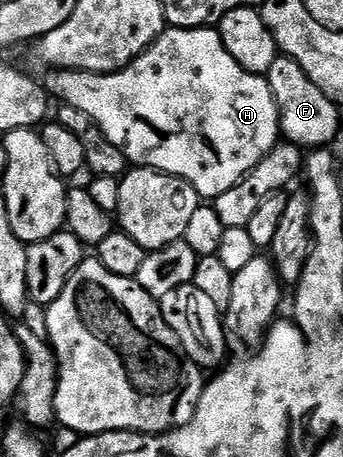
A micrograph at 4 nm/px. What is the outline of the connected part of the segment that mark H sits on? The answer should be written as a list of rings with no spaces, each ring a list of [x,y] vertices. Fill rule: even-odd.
[[[165,27],[156,43],[119,72],[79,72],[61,68],[47,73],[42,87],[53,101],[86,114],[128,159],[129,165],[153,168],[186,180],[205,201],[214,202],[250,173],[281,139],[280,115],[267,79],[247,72],[230,58],[215,27]]]

